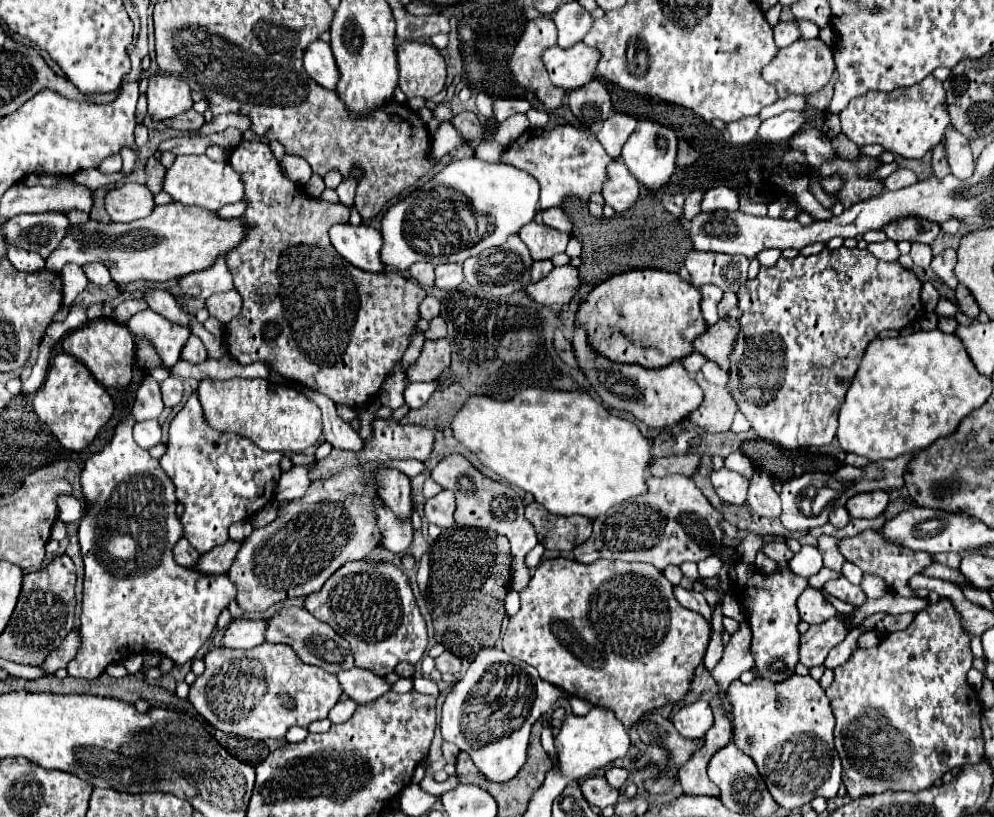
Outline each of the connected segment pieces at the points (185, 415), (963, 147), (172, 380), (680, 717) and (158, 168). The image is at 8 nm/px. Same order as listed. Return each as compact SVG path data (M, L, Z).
M193 393L185 407L175 415L169 427L167 451L159 459L163 471L175 485L175 497L185 507L181 523L183 535L199 551L207 553L227 543L229 525L251 519L261 511L277 489L281 477L283 453L259 451L247 437L221 433L207 425L197 395Z
M949 127L945 131L945 137L943 137L943 147L945 147L945 159L949 163L951 173L955 177L959 177L959 179L971 177L975 161L973 161L973 155L971 155L967 139L959 131Z
M169 377L161 383L161 393L165 407L175 407L183 395L183 383L177 377Z
M695 701L691 705L681 707L673 715L673 725L685 737L703 737L707 729L713 725L713 713L707 701Z
M149 157L147 163L145 163L145 173L147 173L147 189L151 193L159 193L161 191L161 185L163 185L163 175L165 175L165 167L155 159L155 157Z

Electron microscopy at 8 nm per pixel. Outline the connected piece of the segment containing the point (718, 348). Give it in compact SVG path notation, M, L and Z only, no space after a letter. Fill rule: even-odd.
M719 319L715 325L707 327L703 335L699 335L693 341L693 347L697 353L707 357L709 361L715 361L721 369L729 369L729 353L731 345L739 333L739 321L737 319Z

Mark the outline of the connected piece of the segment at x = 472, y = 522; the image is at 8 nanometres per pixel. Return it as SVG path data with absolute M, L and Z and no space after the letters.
M449 455L445 457L433 471L431 479L437 481L443 489L449 489L455 493L457 509L455 509L455 523L461 527L479 527L487 531L495 531L509 539L511 543L511 577L513 577L513 589L523 591L529 583L529 569L525 565L525 555L537 545L537 535L533 525L525 519L523 509L525 503L519 497L519 493L507 485L497 483L485 475L481 475L465 457L461 455Z

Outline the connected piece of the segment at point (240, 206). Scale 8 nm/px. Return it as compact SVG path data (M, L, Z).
M240 201L235 204L229 204L221 208L217 213L222 218L240 217L245 212L247 204Z

